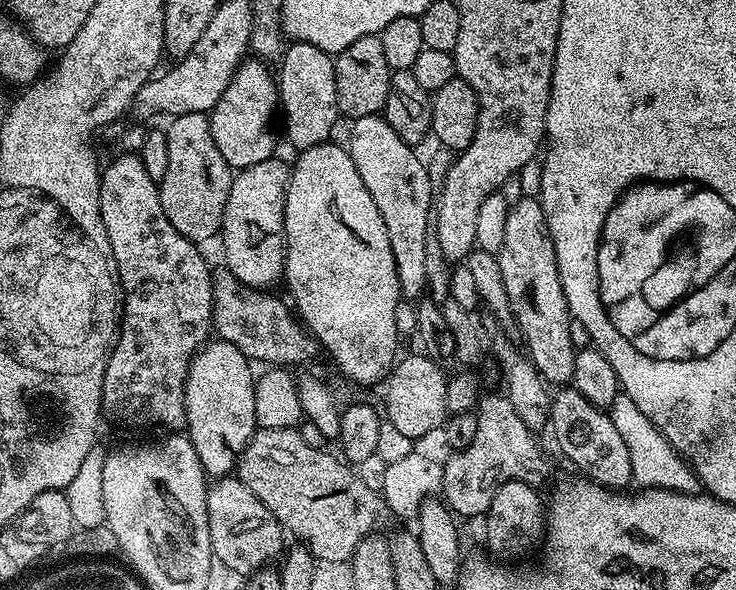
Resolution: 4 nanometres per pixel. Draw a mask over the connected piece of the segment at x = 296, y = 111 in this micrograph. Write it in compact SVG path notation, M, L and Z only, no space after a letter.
M297 40L285 47L279 61L278 108L284 112L284 132L296 150L325 143L338 121L336 106L336 62L329 53Z

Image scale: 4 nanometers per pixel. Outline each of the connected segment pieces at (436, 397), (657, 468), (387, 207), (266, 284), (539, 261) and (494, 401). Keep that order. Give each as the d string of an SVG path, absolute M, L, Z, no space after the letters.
M431 355L408 356L405 360L397 359L386 377L388 389L384 392L384 404L388 407L387 423L413 442L419 441L419 436L430 435L435 428L437 431L450 415L446 406L448 376L439 367L443 368Z
M621 394L614 398L610 415L615 429L622 434L622 439L626 442L626 447L630 452L632 479L641 489L668 488L672 492L683 492L685 494L692 494L697 491L696 474L692 471L688 462L646 418L646 414L642 414L642 410L638 410L638 406L634 406L634 402L630 402L628 396Z
M383 115L357 116L351 121L352 133L346 139L346 147L350 158L354 158L354 166L358 170L366 190L370 190L370 198L378 206L382 218L386 222L388 236L430 236L430 213L434 208L434 184L428 177L428 168L416 157L417 149L413 145L402 142L394 130L384 121Z
M279 158L266 162L258 162L258 166L241 168L233 175L230 194L224 211L224 260L227 271L233 272L239 280L251 288L271 289L272 283L284 275L284 207L286 206L286 190L290 168Z
M539 199L517 201L504 220L504 245L498 248L502 282L506 282L506 294L519 335L524 335L524 344L528 347L527 359L549 385L564 386L571 381L578 350L570 342L572 317L558 274L554 242Z
M481 395L474 415L478 422L478 430L474 433L474 442L470 446L453 451L449 460L443 461L444 483L442 499L457 517L480 516L487 513L490 502L494 502L494 494L506 482L521 480L533 486L539 485L539 480L548 472L548 464L544 461L544 452L536 441L533 429L520 416L515 404L510 403L507 395L488 396Z

